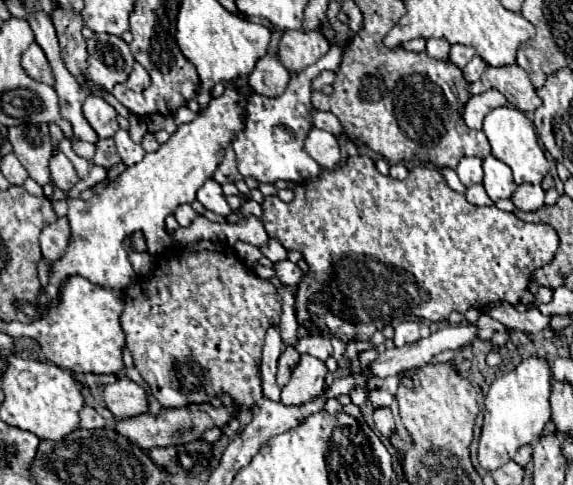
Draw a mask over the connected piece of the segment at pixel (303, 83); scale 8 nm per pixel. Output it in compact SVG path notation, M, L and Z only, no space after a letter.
M331 46L331 50L317 60L313 66L305 68L299 74L293 74L287 90L277 98L267 98L261 94L251 94L247 104L247 120L245 130L237 134L231 142L237 154L237 166L243 176L253 176L257 182L277 182L291 180L303 182L321 174L319 164L307 156L303 148L303 140L313 126L311 122L311 80L323 70L337 70L341 62L341 46Z

